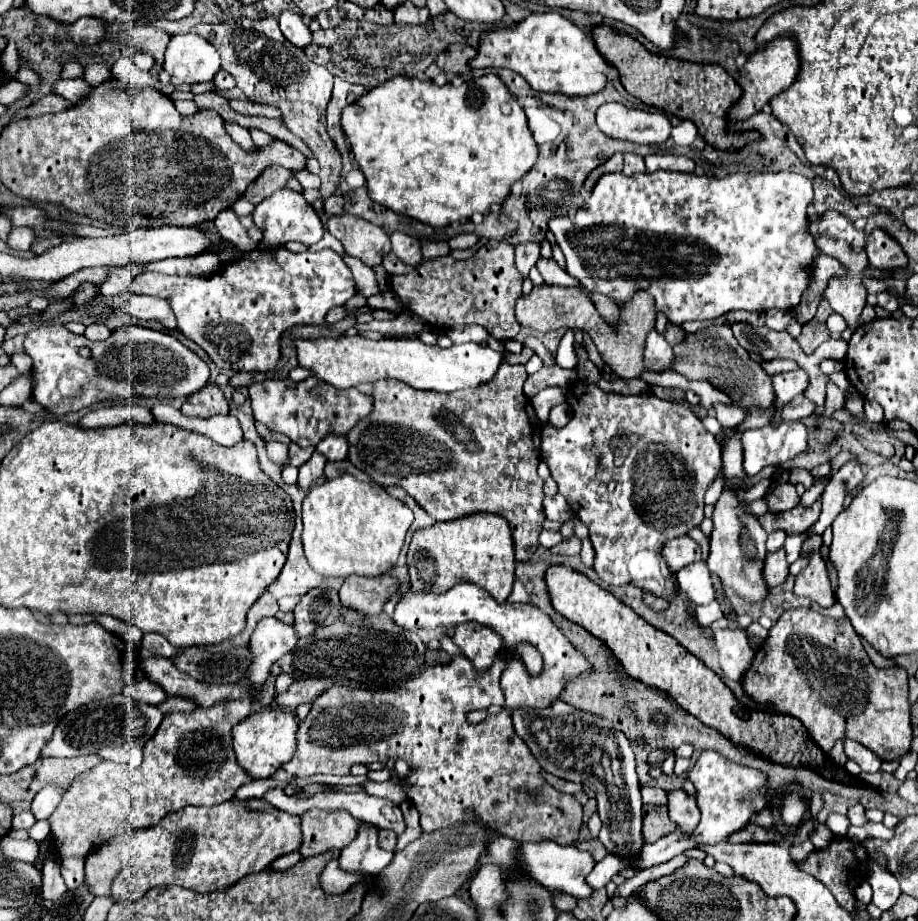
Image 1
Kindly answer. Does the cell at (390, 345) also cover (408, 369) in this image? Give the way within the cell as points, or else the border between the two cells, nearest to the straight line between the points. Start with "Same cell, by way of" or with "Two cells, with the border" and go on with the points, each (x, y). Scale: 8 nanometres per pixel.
Same cell, by way of (401, 357)

